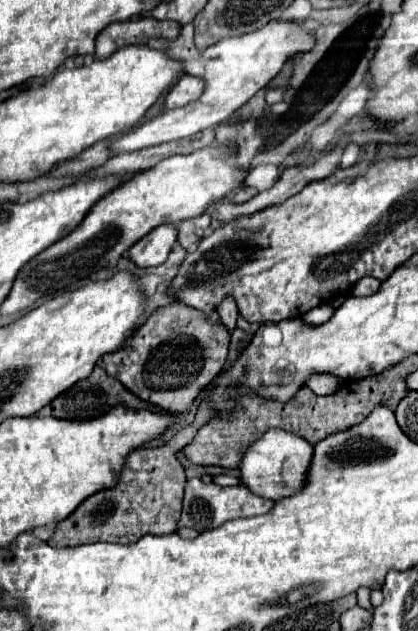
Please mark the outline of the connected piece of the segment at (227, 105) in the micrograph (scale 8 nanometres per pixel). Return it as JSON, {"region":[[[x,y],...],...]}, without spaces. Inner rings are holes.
{"region":[[[277,20],[277,22],[269,22],[267,26],[255,32],[243,34],[239,38],[223,38],[221,42],[205,50],[199,50],[193,44],[193,26],[191,24],[183,26],[181,36],[169,44],[167,52],[171,56],[175,54],[177,58],[181,58],[181,62],[187,68],[187,74],[193,74],[205,82],[205,90],[201,98],[183,108],[165,110],[155,118],[143,122],[141,126],[135,126],[119,136],[109,138],[111,156],[117,156],[119,152],[135,152],[135,150],[171,142],[171,140],[181,140],[197,134],[199,130],[205,130],[209,126],[223,122],[227,116],[239,110],[251,96],[255,96],[261,88],[265,88],[267,82],[279,74],[287,58],[295,56],[297,52],[311,50],[313,42],[315,40],[305,26]]]}

